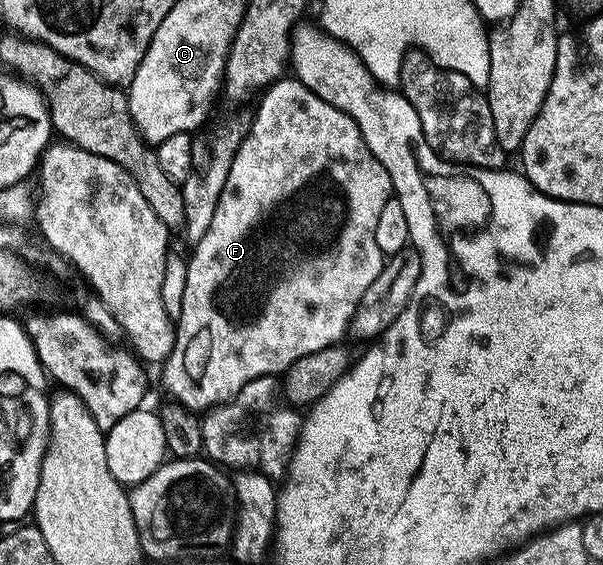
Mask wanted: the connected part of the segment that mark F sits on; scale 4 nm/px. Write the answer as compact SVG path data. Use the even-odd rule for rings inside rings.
M282 77L275 83L264 88L261 104L255 108L252 123L244 141L239 145L235 153L234 161L231 162L230 173L227 174L227 183L219 196L219 203L215 208L215 217L203 234L201 240L192 248L193 256L187 259L187 286L183 293L183 309L175 319L175 338L173 348L163 366L160 368L161 379L165 387L170 391L172 398L183 404L189 411L204 413L218 403L225 403L233 398L243 385L255 381L264 375L280 376L289 366L295 364L301 357L309 353L316 353L321 349L340 344L343 336L349 330L349 321L356 313L360 299L363 297L371 283L380 275L384 269L387 257L379 249L375 242L375 224L379 221L379 212L383 205L387 205L389 199L394 198L391 177L387 177L387 169L383 165L378 167L291 167L291 147L305 147L305 137L323 137L325 129L319 129L317 115L311 117L309 111L303 111L303 101L311 103L311 97L303 95L303 91L297 91L301 82L295 77Z

